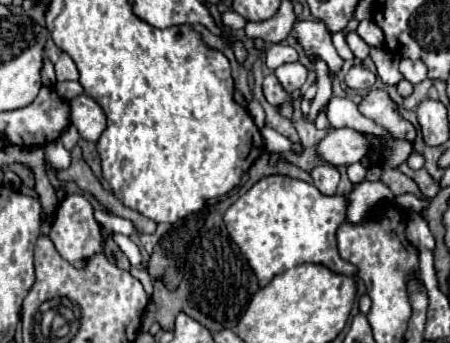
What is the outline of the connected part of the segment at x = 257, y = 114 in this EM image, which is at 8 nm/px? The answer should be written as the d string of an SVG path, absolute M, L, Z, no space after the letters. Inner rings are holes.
M249 100L249 114L251 114L251 118L255 120L255 124L257 124L257 128L259 130L263 130L263 126L265 126L265 114L263 114L263 108L261 108L261 104L257 102L257 100Z

